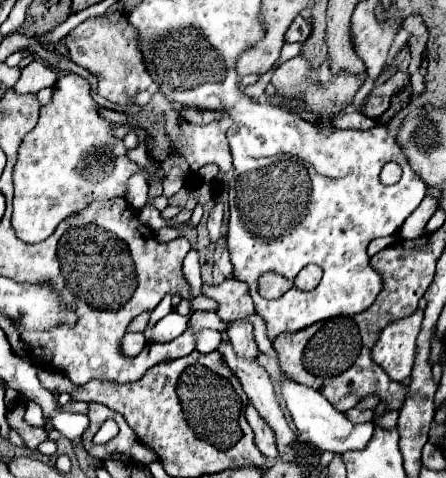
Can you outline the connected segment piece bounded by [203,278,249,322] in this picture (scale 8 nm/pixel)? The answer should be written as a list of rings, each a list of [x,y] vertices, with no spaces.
[[[227,278],[219,286],[203,286],[203,294],[217,302],[215,314],[225,322],[235,320],[249,302],[247,290],[243,290],[243,292],[239,292],[239,290],[243,290],[243,288],[239,288],[239,280],[235,280],[235,278]]]

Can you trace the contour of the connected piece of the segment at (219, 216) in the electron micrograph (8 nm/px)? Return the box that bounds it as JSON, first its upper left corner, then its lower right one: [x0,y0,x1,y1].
[207,202,223,244]

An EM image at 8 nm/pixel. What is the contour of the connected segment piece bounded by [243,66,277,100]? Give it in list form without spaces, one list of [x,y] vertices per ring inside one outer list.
[[[273,66],[265,76],[261,76],[253,86],[247,86],[247,88],[243,88],[243,92],[249,96],[249,98],[253,98],[253,100],[257,100],[257,98],[261,98],[263,94],[265,94],[265,88],[267,88],[267,84],[269,84],[269,80],[271,80],[271,76],[273,76],[273,72],[275,72],[275,68],[277,66]]]

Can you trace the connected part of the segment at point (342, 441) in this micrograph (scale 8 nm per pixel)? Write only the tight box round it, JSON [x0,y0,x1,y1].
[283,378,373,454]

